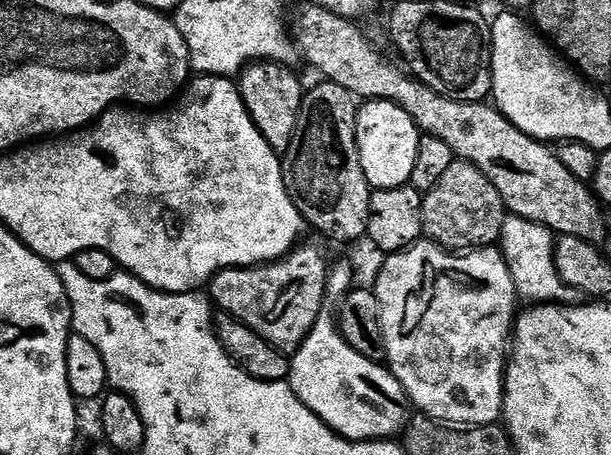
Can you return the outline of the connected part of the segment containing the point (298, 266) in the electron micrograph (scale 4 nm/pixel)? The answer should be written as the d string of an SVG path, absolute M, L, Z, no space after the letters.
M303 243L280 260L248 268L225 268L208 285L208 296L227 316L244 322L260 338L287 354L297 352L316 326L327 303L326 256L314 244Z

